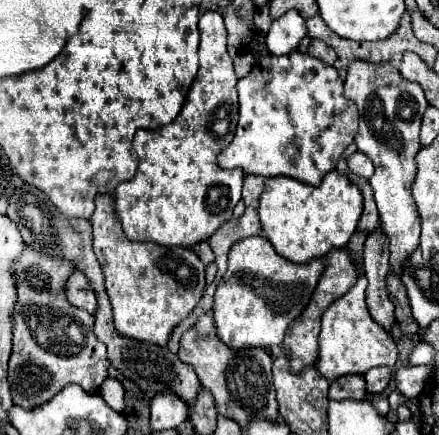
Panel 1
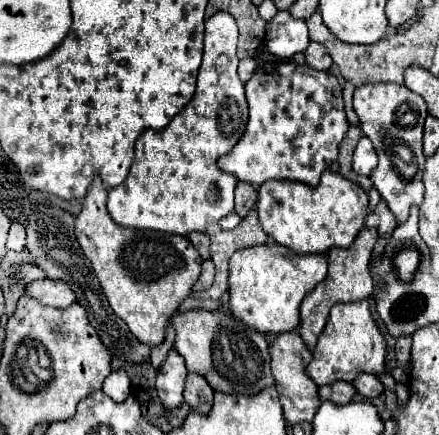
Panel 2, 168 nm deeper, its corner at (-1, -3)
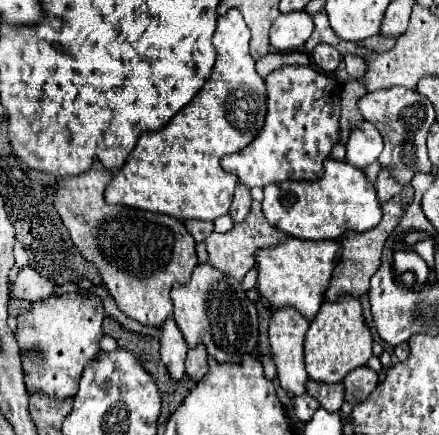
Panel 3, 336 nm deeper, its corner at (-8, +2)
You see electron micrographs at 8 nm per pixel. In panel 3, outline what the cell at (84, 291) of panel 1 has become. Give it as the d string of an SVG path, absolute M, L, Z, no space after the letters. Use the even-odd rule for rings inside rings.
M22 268L8 286L10 286L12 298L22 298L22 300L30 300L30 302L42 300L42 298L50 296L54 290L54 284L32 268Z

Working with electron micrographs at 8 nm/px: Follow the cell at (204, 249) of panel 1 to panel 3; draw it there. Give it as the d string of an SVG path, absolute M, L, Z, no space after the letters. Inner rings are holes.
M186 220L184 222L188 232L194 236L196 242L206 240L206 236L210 236L214 232L214 222L202 222L202 220Z

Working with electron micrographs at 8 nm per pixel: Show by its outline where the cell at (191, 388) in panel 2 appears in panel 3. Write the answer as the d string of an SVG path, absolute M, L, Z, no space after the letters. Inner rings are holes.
M196 346L196 348L188 350L186 374L196 382L202 378L202 374L206 374L206 356L208 356L208 352L204 350L204 346Z

